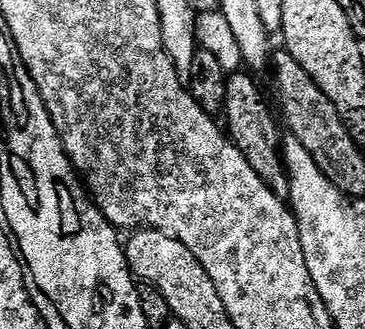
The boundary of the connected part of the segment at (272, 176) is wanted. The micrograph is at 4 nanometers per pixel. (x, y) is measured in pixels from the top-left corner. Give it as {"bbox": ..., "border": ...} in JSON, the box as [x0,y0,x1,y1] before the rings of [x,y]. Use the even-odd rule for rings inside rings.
{"bbox":[225,71,291,199],"border":[[[238,71],[230,74],[227,79],[227,108],[225,129],[231,141],[249,159],[249,167],[261,175],[261,179],[273,191],[273,195],[287,199],[291,196],[291,184],[287,178],[287,164],[283,161],[283,138],[279,133],[279,125],[271,114],[271,105],[263,101],[263,93],[259,85],[247,71]]]}

